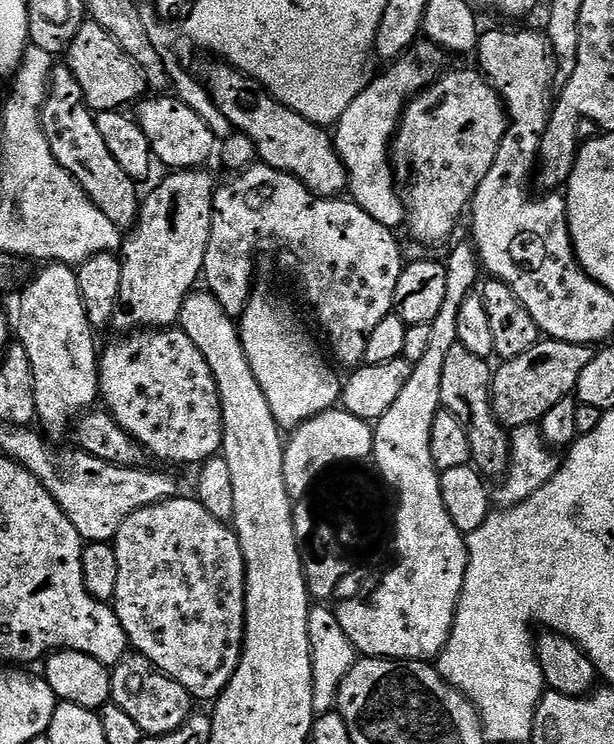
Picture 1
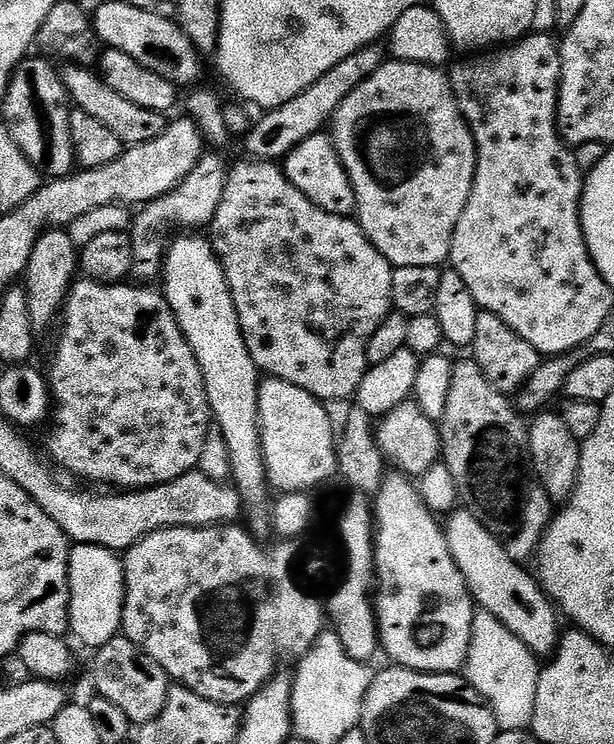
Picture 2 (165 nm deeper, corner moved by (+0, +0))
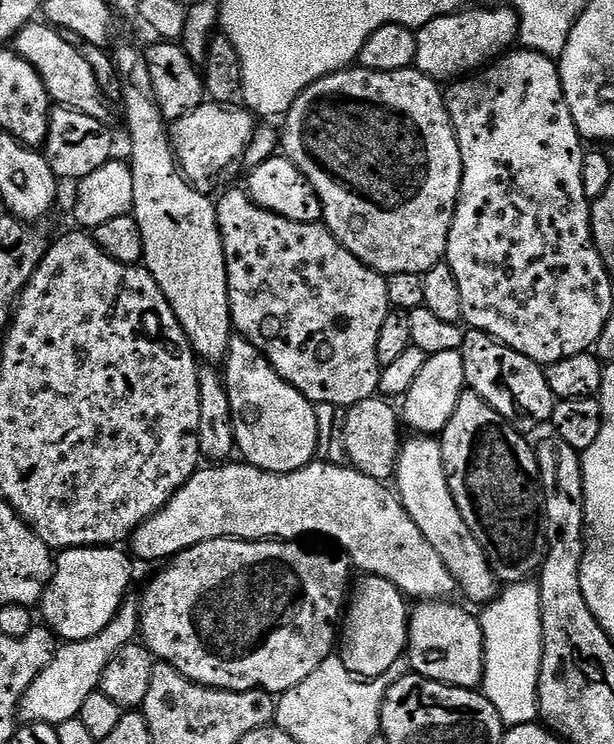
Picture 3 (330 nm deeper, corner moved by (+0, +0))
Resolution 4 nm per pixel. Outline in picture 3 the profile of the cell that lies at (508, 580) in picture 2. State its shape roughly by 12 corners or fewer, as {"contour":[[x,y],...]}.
{"contour":[[439,439],[403,441],[394,488],[477,606],[498,595],[462,518]]}

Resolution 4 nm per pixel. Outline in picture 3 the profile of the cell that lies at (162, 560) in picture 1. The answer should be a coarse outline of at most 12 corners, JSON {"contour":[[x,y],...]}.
{"contour":[[207,540],[139,601],[159,663],[283,694],[337,651],[347,559]]}

